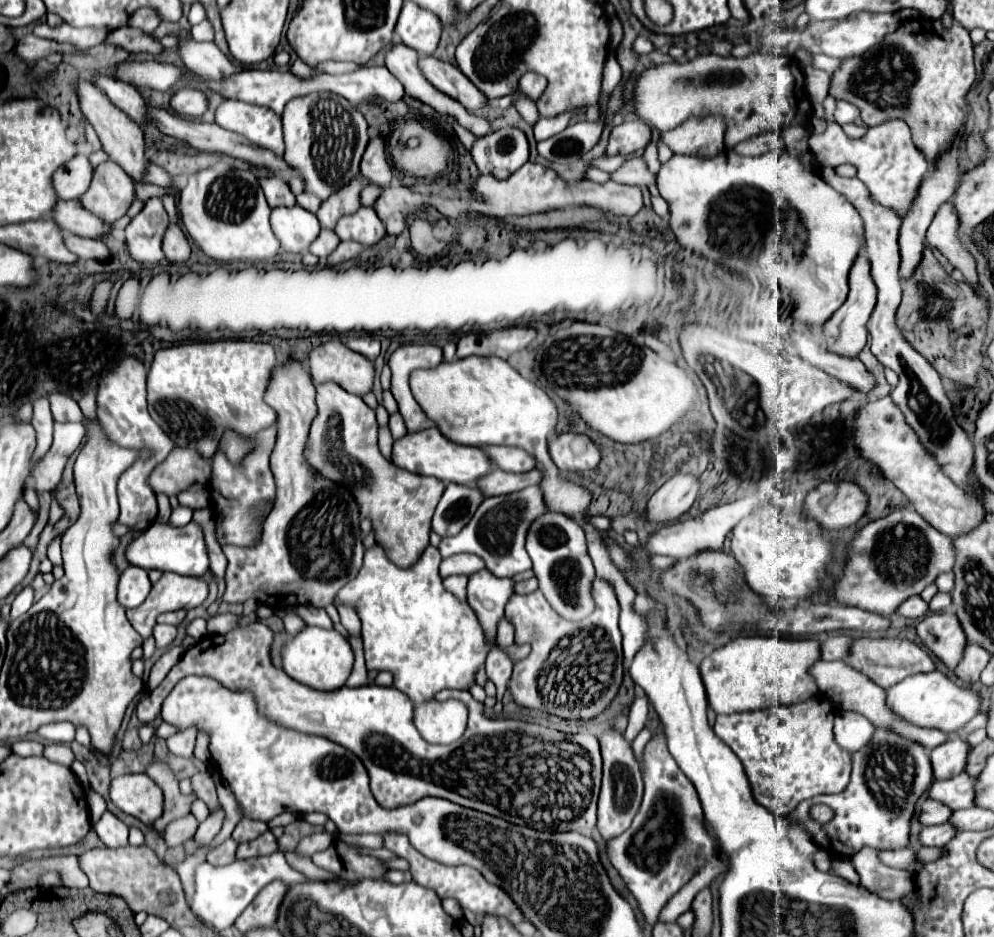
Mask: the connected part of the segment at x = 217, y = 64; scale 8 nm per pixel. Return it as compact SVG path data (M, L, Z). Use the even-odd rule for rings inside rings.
M179 35L177 53L187 69L193 69L201 75L211 75L213 79L221 79L225 75L231 75L233 71L241 71L219 51L215 43L199 43L195 39Z

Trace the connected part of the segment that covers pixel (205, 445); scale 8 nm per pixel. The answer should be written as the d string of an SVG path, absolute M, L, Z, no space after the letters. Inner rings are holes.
M227 339L159 349L147 375L149 413L177 447L197 449L209 459L225 429L245 437L277 421L277 413L263 401L275 367L277 355L271 343Z

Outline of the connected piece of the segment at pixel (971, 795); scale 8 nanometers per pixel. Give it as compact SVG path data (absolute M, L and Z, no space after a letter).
M961 773L955 775L951 779L943 779L943 781L935 781L929 789L929 797L937 799L945 805L949 805L951 809L965 809L965 807L973 807L975 805L975 783L977 779Z

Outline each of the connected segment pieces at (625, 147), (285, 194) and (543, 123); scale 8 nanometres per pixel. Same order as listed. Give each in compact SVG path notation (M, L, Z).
M629 121L611 129L605 157L613 155L631 155L639 147L647 147L651 141L651 129L645 121Z
M267 177L259 179L259 185L265 193L265 199L269 207L279 207L279 205L295 205L295 195L291 193L289 185L281 177Z
M557 115L557 119L545 119L545 117L541 117L541 119L537 121L537 125L533 127L535 139L537 139L537 141L545 141L545 139L549 139L549 137L561 133L561 131L569 125L569 117L571 117L571 115Z

